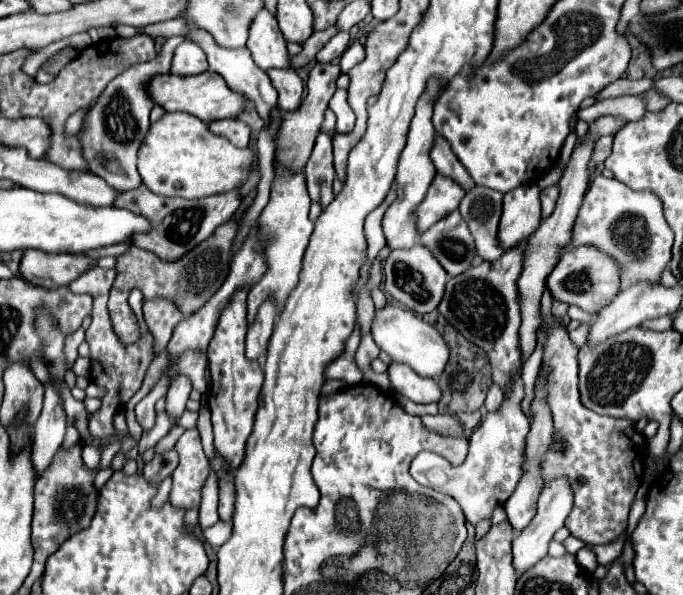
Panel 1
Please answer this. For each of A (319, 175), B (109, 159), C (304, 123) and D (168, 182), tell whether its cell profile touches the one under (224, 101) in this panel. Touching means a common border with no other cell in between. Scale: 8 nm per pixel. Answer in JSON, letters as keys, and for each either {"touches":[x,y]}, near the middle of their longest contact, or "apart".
{"A":"apart","B":{"touches":[148,84]},"C":"apart","D":{"touches":[189,113]}}

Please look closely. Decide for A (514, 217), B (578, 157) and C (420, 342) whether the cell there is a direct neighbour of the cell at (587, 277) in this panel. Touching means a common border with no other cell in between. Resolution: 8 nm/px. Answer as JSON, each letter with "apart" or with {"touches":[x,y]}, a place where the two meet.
{"A":"apart","B":{"touches":[553,269]},"C":"apart"}

